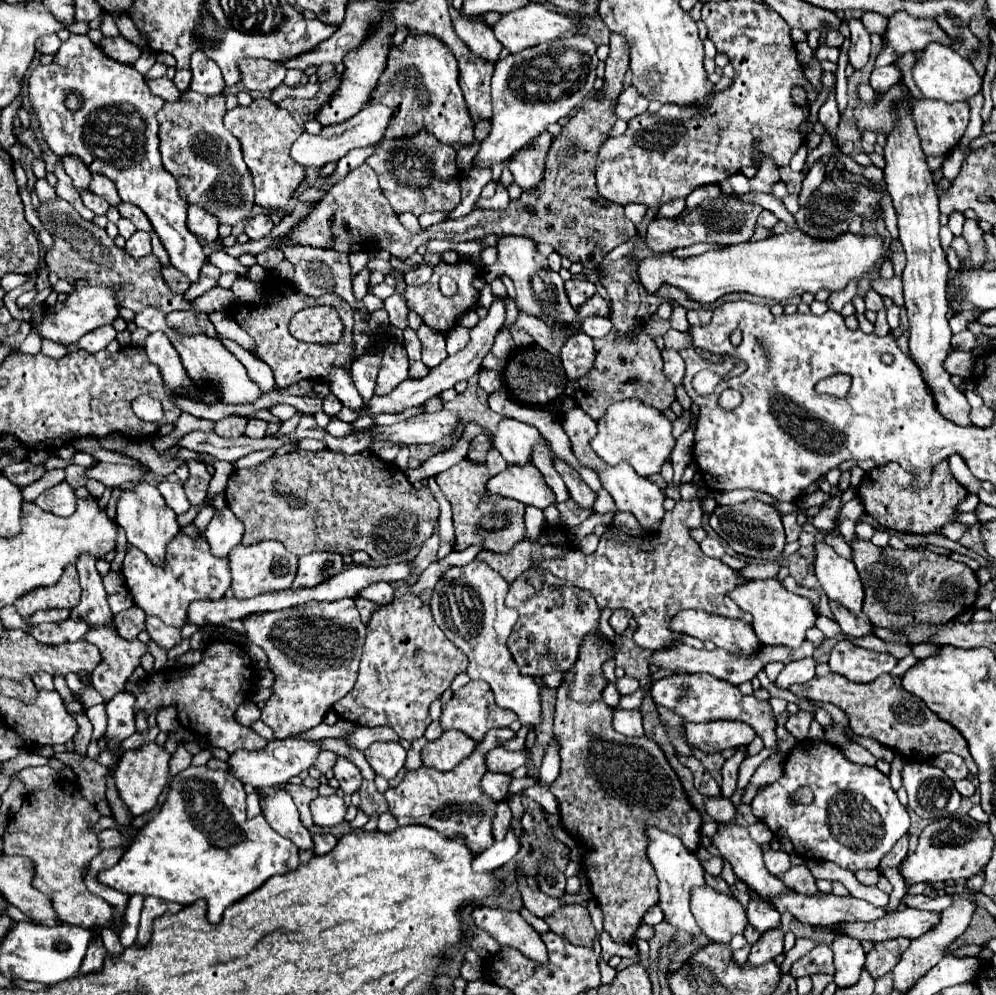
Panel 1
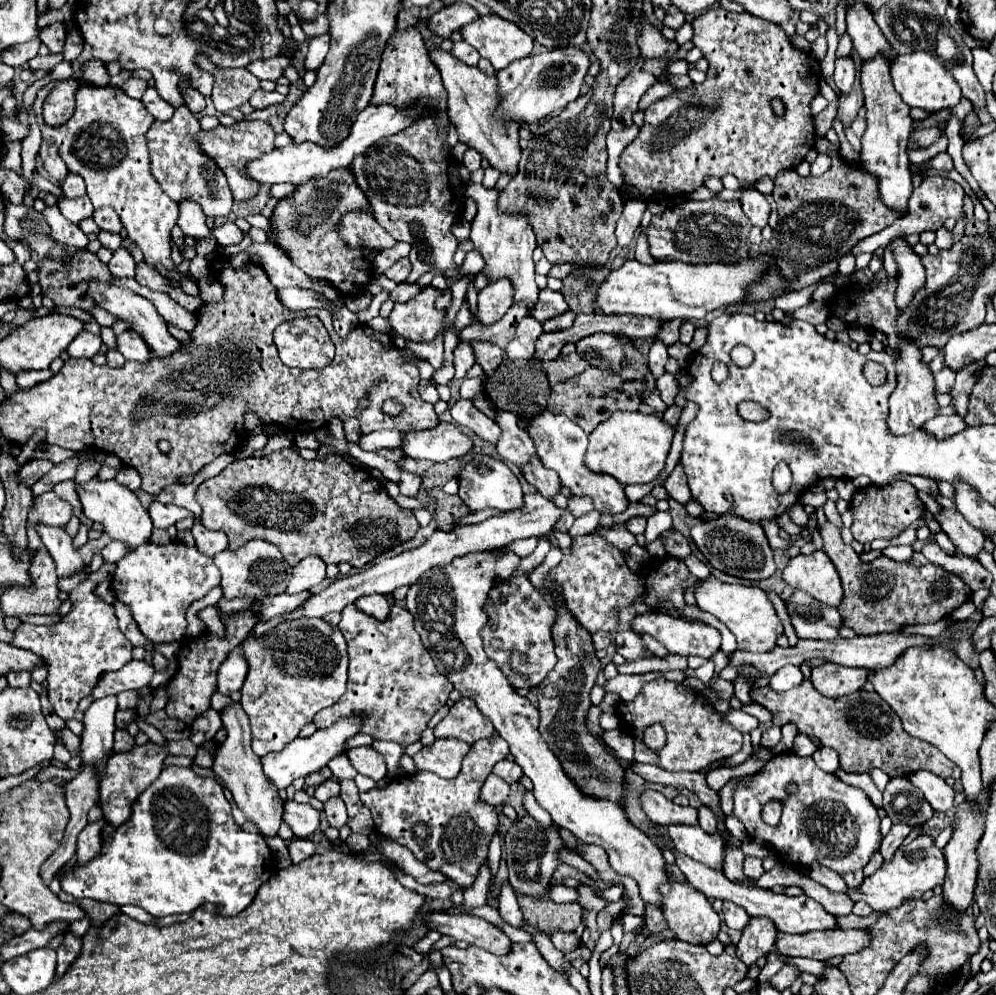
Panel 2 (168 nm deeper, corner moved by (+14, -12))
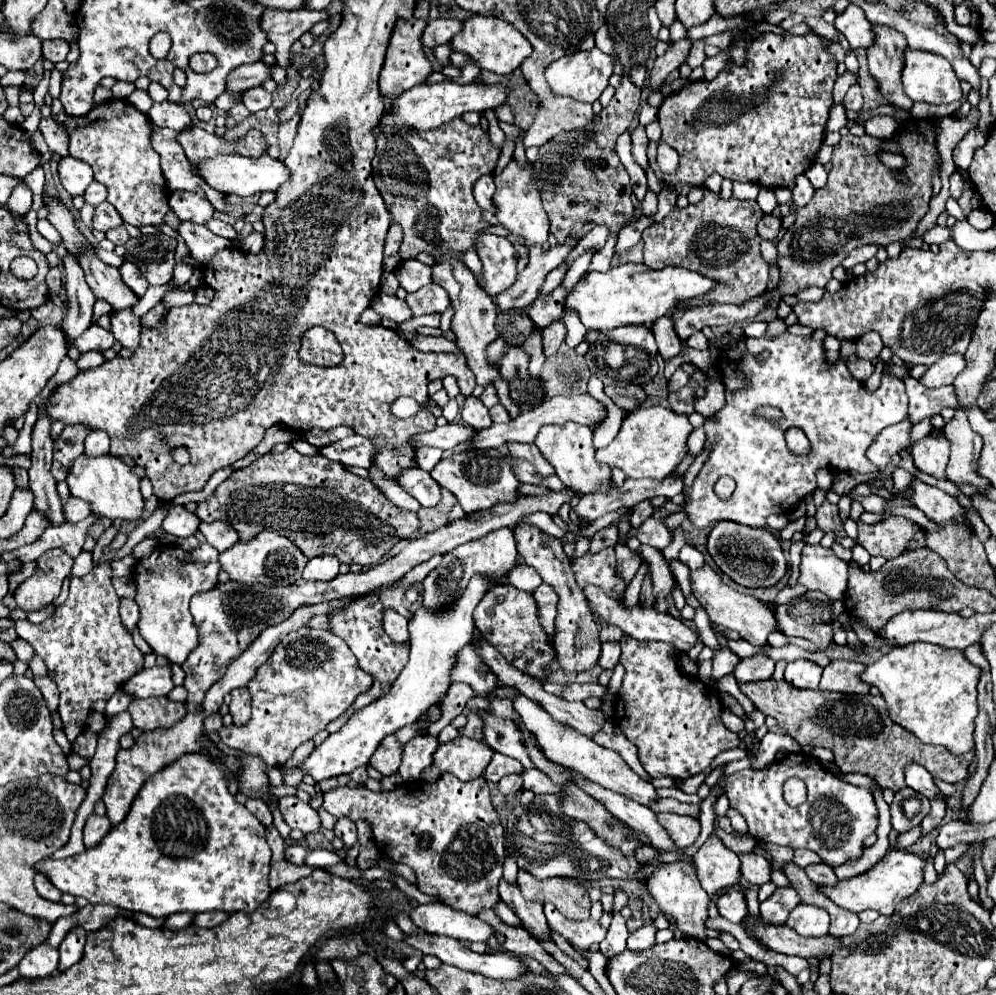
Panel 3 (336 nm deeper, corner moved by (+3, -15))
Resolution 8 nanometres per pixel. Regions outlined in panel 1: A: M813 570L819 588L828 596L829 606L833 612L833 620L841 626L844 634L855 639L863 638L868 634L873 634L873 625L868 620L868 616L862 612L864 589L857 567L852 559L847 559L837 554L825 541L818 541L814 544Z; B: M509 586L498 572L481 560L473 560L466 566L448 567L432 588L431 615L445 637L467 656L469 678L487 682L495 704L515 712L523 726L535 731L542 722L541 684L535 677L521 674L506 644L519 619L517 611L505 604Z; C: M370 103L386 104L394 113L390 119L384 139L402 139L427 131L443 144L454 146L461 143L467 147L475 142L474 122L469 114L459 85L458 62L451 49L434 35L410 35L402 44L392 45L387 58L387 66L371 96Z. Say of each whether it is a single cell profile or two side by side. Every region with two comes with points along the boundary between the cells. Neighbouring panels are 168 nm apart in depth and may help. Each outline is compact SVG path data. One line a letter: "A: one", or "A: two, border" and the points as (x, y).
A: two, border (829, 599), (833, 599), (856, 614), (861, 612)
B: one
C: one

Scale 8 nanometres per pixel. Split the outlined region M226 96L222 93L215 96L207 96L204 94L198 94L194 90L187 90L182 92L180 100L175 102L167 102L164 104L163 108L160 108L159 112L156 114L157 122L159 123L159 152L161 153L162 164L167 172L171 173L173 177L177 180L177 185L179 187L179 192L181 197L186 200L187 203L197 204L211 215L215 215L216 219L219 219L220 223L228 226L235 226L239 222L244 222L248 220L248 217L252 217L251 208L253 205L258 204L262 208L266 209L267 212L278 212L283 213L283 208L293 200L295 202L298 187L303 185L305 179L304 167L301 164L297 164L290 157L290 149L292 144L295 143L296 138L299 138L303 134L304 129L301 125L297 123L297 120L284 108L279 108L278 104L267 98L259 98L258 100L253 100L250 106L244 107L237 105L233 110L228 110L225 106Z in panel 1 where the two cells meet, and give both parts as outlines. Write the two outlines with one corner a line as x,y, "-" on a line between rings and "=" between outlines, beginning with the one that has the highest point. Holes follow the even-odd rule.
194,90
182,92
180,100
167,102
156,114
159,123
159,152
162,164
167,172
177,180
181,197
187,203
197,204
211,215
215,215
220,223
235,226
239,222
252,217
251,208
255,205
254,187
251,172
243,158
243,152
239,140
225,128
224,117
228,112
225,106
226,96
222,93
215,96
198,94
=
267,98
255,99
247,107
237,105
225,114
224,125
239,140
245,164
251,172
255,204
267,212
283,213
285,210
281,210
291,200
295,202
298,187
304,183
304,167
290,157
291,146
304,129
288,110
277,105

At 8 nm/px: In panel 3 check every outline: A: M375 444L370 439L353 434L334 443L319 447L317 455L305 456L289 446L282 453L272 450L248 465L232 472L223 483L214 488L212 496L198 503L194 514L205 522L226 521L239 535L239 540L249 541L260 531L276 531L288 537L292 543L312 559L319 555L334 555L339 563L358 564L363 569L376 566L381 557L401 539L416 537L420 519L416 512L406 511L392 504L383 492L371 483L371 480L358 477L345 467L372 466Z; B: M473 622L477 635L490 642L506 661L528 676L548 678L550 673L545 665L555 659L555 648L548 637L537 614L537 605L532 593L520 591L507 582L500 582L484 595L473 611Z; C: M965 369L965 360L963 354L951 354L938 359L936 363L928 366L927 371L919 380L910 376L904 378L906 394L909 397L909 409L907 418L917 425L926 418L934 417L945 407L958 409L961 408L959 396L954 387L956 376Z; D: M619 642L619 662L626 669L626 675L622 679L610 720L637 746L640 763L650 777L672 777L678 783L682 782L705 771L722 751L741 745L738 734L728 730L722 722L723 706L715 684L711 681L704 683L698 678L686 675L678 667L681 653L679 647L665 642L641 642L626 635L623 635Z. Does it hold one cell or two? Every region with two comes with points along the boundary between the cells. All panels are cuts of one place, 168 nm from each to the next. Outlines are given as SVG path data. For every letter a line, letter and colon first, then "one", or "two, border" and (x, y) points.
A: two, border (317, 454), (338, 462), (344, 467)
B: one
C: two, border (919, 379), (929, 388), (952, 384)
D: one

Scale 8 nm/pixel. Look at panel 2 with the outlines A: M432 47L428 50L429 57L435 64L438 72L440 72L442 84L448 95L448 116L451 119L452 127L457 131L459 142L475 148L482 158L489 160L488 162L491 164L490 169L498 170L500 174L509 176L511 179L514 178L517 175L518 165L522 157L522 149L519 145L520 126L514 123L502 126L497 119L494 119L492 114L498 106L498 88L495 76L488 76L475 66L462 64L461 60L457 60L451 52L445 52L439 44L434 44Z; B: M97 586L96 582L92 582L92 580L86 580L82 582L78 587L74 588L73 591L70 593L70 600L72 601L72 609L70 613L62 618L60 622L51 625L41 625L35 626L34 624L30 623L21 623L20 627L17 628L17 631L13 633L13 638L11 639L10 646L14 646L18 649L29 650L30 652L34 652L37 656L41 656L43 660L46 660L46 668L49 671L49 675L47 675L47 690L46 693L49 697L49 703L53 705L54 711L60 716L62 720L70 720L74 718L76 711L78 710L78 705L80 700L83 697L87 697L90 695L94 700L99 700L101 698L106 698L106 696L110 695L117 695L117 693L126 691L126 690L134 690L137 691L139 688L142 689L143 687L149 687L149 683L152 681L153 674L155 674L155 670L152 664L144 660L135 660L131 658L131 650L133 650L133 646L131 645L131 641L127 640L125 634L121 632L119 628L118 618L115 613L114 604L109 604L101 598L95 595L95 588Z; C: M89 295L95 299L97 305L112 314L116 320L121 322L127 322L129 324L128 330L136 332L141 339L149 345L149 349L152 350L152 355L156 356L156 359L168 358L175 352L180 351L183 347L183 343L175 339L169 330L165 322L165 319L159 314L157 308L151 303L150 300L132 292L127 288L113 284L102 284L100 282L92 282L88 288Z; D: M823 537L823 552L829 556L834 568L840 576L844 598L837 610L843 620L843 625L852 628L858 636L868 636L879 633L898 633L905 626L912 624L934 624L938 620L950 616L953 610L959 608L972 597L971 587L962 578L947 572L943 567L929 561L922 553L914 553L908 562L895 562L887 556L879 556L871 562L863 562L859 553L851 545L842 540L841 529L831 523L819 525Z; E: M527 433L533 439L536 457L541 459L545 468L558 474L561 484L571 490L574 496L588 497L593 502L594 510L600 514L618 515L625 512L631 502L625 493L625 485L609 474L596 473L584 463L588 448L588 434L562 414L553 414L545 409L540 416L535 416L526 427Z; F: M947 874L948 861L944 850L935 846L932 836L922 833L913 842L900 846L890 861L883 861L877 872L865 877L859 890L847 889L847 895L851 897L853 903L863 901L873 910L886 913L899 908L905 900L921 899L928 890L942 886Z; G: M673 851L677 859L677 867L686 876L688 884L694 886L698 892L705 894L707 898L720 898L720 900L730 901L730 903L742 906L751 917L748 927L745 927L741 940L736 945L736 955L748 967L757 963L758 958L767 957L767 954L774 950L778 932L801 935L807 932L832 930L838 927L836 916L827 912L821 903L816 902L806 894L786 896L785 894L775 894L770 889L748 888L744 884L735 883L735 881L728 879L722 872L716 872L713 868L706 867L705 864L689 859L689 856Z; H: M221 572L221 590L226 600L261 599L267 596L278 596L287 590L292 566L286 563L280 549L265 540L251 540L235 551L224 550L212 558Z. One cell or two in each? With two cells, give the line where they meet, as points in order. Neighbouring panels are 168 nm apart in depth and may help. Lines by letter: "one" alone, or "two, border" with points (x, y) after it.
A: one
B: two, border (132, 659), (117, 669), (105, 671), (90, 690), (90, 694)
C: one
D: one
E: one
F: one
G: two, border (751, 917), (768, 919), (778, 931)
H: one

